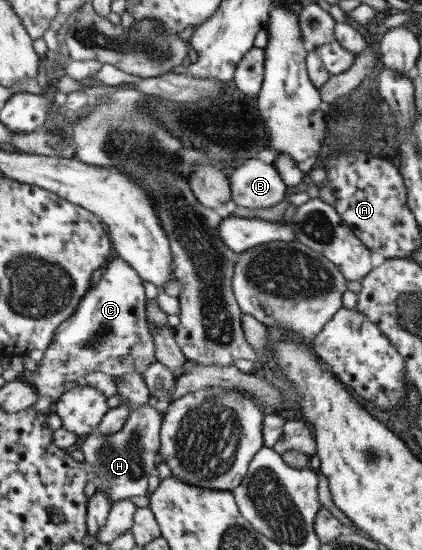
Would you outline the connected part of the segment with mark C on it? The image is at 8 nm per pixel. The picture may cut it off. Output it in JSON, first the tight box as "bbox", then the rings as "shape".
{"bbox":[17,256,158,407],"shape":[[[114,256],[104,266],[101,278],[83,297],[75,315],[56,329],[54,342],[43,353],[43,358],[37,362],[38,369],[35,371],[23,369],[17,378],[32,382],[38,388],[38,396],[49,398],[53,407],[66,392],[66,387],[64,387],[66,381],[78,382],[87,379],[90,372],[100,371],[114,378],[128,373],[144,373],[150,364],[158,360],[156,359],[156,343],[148,327],[148,320],[146,320],[147,299],[143,277],[140,277],[140,274],[124,261],[124,258]]]}

